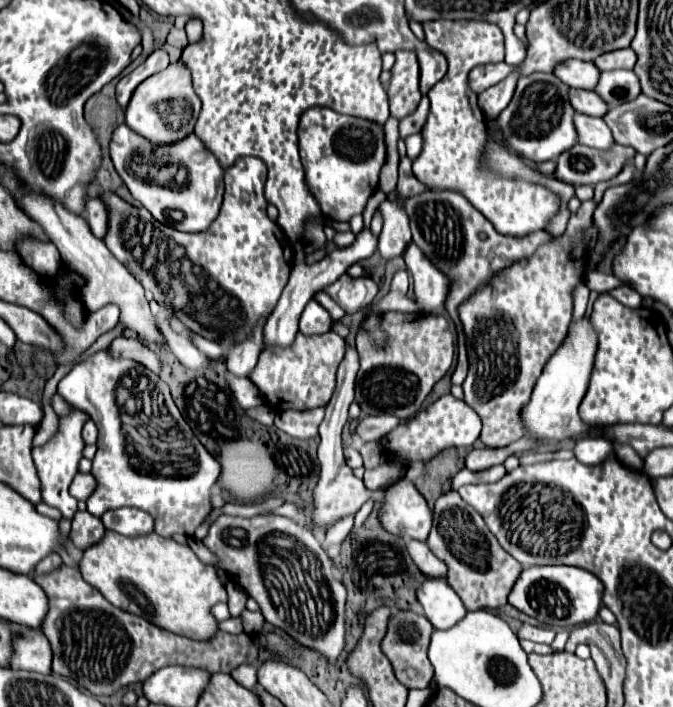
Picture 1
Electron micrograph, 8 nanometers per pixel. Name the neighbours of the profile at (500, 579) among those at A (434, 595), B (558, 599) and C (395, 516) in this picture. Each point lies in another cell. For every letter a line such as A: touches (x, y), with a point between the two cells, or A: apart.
A: touches (461, 600)
B: touches (513, 585)
C: touches (431, 526)

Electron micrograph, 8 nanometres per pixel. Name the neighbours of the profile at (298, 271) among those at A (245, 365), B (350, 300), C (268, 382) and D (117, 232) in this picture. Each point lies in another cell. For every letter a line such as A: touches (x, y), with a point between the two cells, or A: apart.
A: touches (262, 335)
B: touches (335, 281)
C: touches (281, 346)
D: touches (284, 287)

